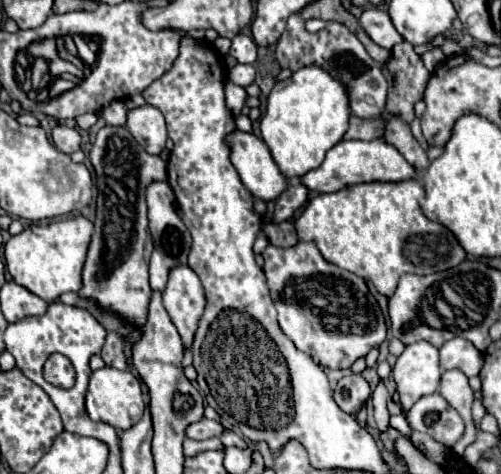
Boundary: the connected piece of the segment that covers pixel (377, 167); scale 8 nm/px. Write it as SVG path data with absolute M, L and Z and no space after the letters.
M342 140L328 150L326 160L302 176L302 182L312 192L338 192L344 186L362 184L362 182L404 182L416 178L418 170L408 164L408 160L384 140Z

